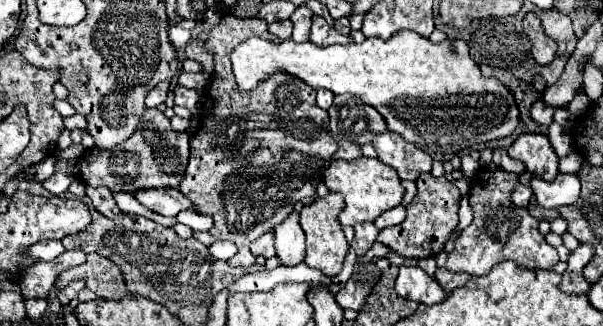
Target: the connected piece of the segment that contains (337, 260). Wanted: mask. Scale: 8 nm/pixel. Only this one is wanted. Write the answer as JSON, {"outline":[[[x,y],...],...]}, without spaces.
{"outline":[[[329,192],[325,198],[315,198],[311,204],[303,206],[301,218],[299,218],[299,224],[301,224],[301,228],[303,228],[305,236],[307,236],[305,264],[311,266],[311,268],[319,268],[327,276],[335,276],[335,274],[341,272],[343,260],[347,256],[347,250],[349,250],[349,242],[345,240],[343,228],[341,228],[341,224],[337,220],[343,206],[345,206],[343,196]]]}

